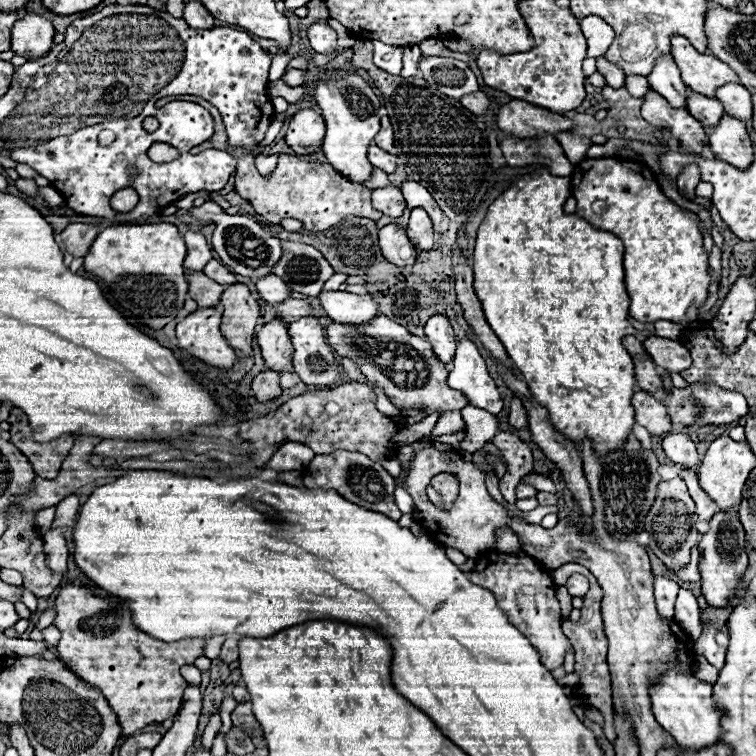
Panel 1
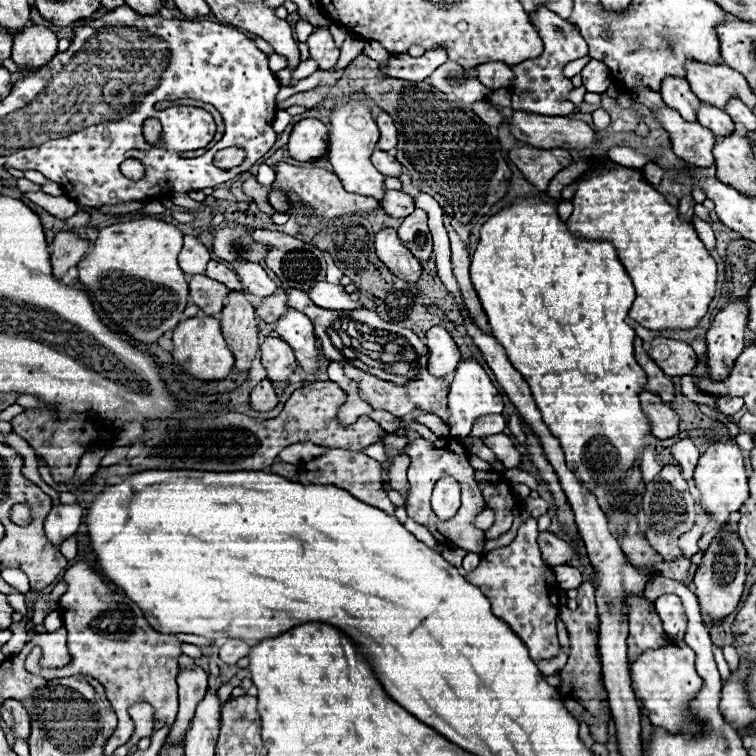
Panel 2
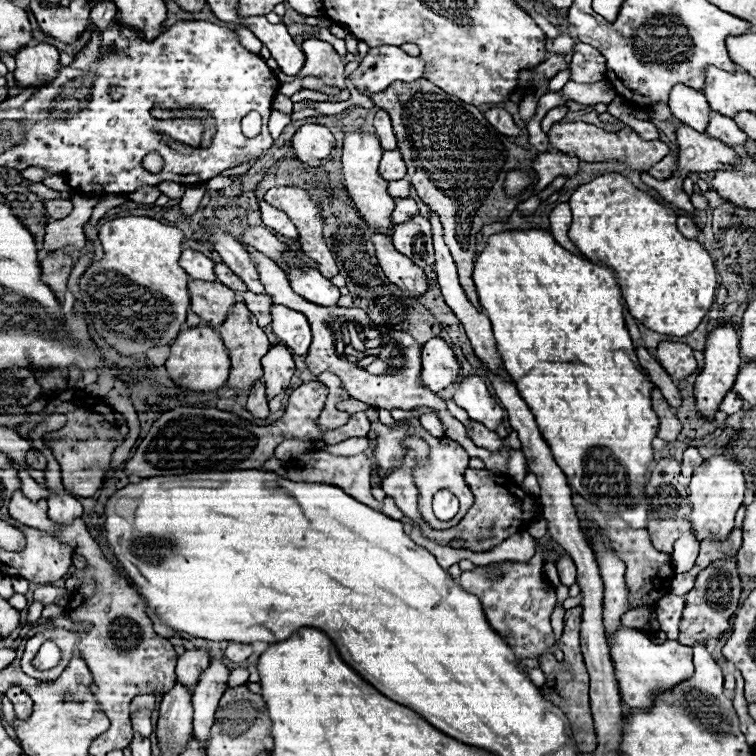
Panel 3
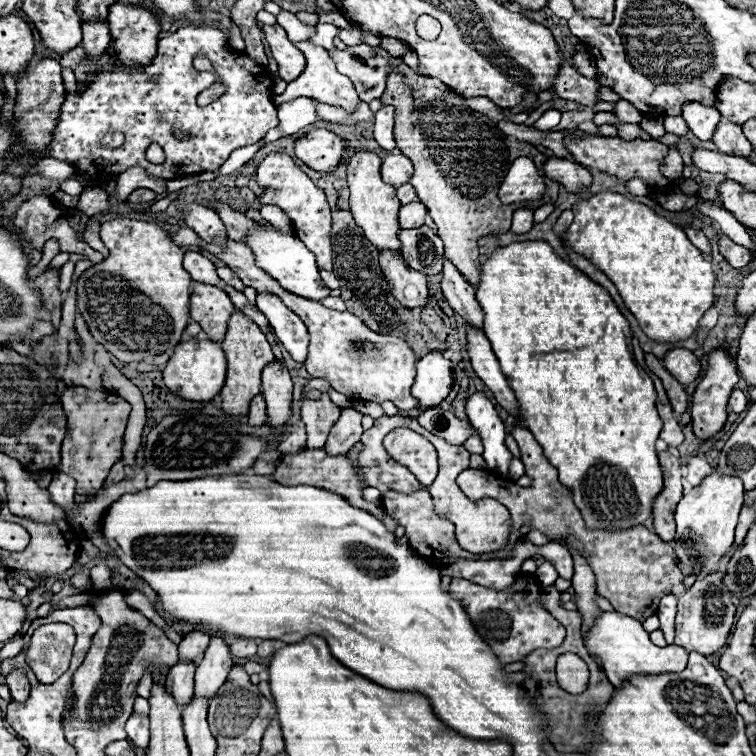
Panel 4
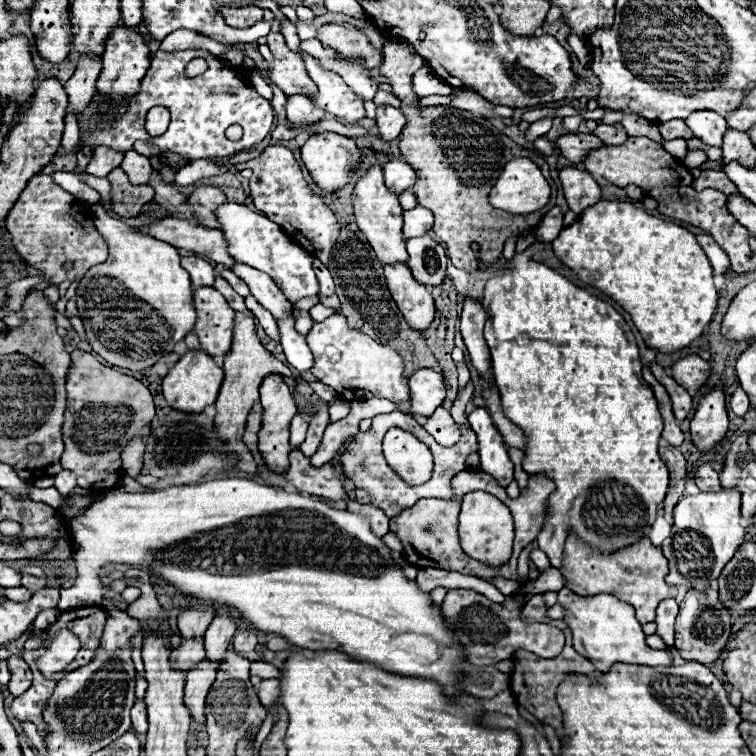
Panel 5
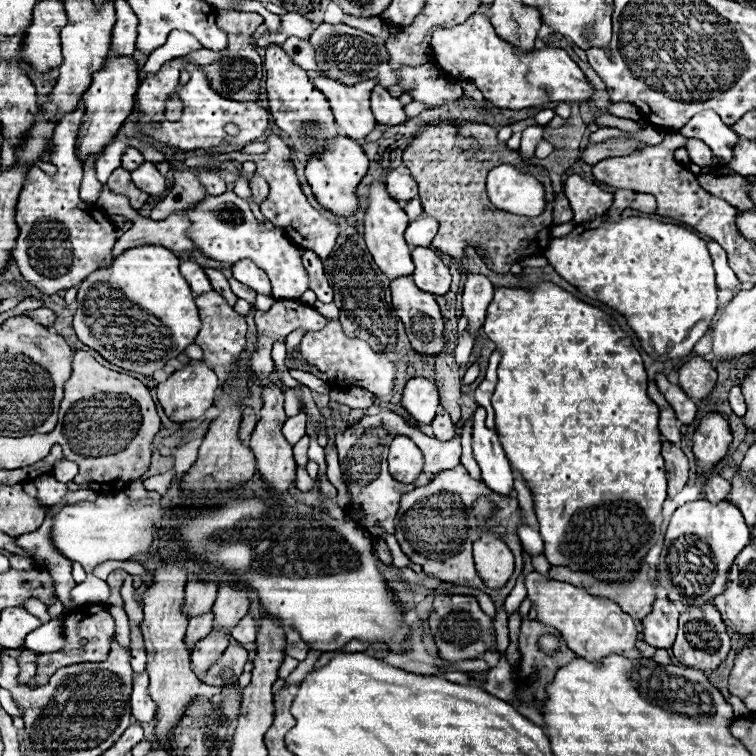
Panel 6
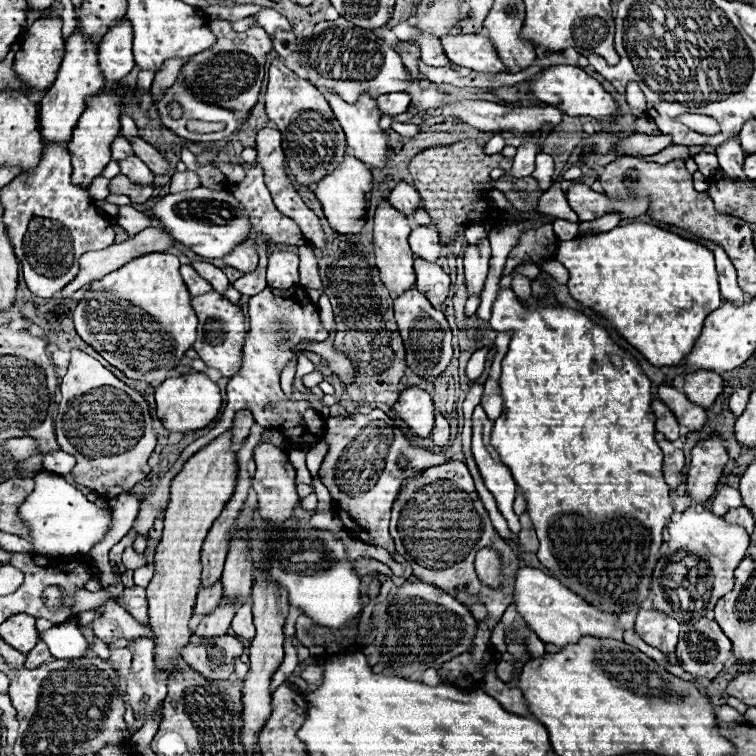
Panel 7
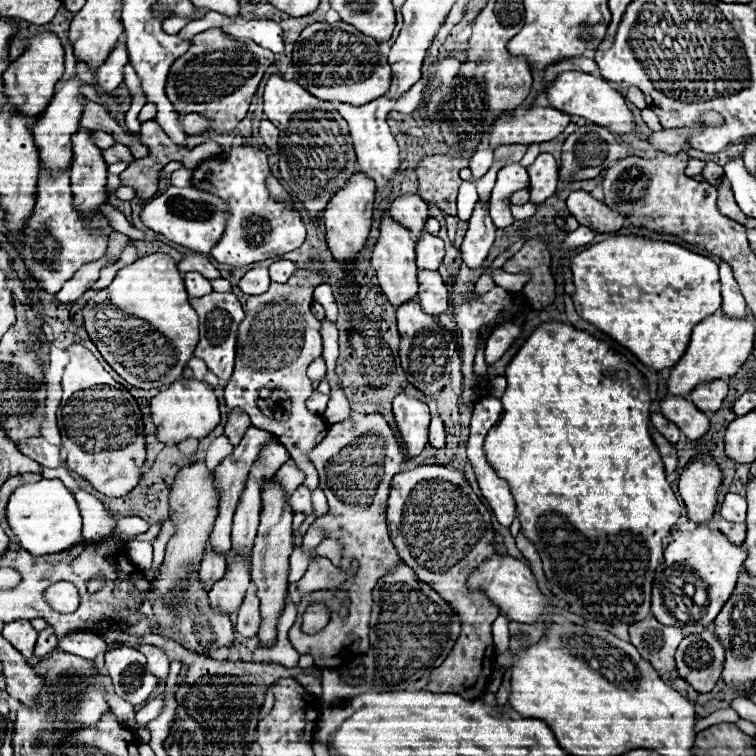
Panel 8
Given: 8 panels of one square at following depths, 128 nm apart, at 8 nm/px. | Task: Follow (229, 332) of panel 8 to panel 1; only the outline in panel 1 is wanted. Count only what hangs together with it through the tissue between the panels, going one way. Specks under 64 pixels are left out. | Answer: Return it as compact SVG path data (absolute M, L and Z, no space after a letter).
M184 270L186 280L190 284L190 296L198 302L198 306L218 306L220 304L220 296L224 292L224 286L212 282L206 274L202 272L194 272L194 270Z

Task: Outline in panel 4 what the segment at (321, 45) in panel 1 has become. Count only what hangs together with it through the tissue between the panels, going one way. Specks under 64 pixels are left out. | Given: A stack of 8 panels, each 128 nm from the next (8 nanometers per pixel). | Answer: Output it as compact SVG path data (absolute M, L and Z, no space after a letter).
M298 42L296 46L298 46L298 48L304 52L304 56L306 56L306 68L304 68L304 72L296 78L296 82L290 82L290 84L286 86L286 90L284 90L280 96L275 96L273 93L271 94L271 100L274 104L279 105L282 104L282 102L290 102L290 100L294 100L294 98L298 98L298 96L306 96L306 98L318 100L318 102L322 102L322 104L340 106L340 108L352 112L352 110L356 108L356 104L360 102L360 98L358 98L358 94L356 94L352 82L350 82L344 74L340 74L340 72L336 70L334 60L330 58L328 50L324 50L322 46L316 46L316 44L312 44L312 42Z

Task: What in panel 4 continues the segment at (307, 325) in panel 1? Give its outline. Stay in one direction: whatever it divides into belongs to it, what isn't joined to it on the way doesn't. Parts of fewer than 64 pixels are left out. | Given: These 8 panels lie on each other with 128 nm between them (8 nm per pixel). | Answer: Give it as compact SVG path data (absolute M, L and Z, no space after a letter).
M258 294L256 306L266 314L270 320L270 326L274 328L274 334L284 344L284 348L290 352L290 356L296 362L304 362L308 354L308 330L306 324L300 320L298 314L288 310L280 298L272 294Z

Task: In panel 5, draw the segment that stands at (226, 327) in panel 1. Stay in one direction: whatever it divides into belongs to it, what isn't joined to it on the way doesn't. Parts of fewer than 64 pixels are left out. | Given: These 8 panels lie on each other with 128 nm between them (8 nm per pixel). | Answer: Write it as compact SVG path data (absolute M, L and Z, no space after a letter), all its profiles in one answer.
M236 314L232 348L224 356L224 382L222 382L222 388L220 388L218 398L216 398L216 410L218 412L216 412L216 418L214 418L214 426L216 426L216 434L220 434L220 440L226 444L226 450L232 450L232 452L238 454L236 468L240 468L244 472L252 472L252 474L256 474L258 466L256 466L248 446L242 442L242 434L244 434L244 428L246 428L246 418L248 418L254 402L258 400L258 388L260 388L264 376L268 376L270 372L292 376L290 368L284 366L280 360L276 360L262 346L260 338L256 334L256 328L254 328L254 318L250 318L246 314Z

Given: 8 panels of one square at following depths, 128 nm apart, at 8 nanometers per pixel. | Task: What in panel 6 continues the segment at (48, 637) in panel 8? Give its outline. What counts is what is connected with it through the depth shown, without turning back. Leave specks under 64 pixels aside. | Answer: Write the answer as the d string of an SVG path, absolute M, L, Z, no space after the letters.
M22 650L20 656L18 656L18 666L20 666L20 676L18 676L18 682L30 682L36 674L36 656L34 652L30 650Z

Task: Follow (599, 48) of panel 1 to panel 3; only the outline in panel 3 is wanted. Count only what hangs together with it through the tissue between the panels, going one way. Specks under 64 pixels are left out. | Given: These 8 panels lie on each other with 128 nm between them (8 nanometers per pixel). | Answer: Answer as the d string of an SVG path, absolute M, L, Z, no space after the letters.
M570 64L566 70L559 72L554 78L549 81L548 92L558 92L571 79Z

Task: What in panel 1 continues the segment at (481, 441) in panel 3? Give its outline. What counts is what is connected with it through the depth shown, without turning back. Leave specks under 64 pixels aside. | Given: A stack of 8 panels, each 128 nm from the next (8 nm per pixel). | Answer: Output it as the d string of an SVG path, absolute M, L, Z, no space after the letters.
M498 432L492 438L492 444L502 452L504 462L508 464L506 476L500 480L500 492L506 502L516 502L514 488L532 470L532 450L512 432Z

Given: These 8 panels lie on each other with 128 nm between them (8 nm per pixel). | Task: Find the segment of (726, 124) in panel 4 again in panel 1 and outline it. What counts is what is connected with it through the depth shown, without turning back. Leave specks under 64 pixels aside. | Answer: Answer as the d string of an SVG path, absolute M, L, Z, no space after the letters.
M688 90L686 108L696 120L700 120L702 124L708 124L708 126L716 124L720 120L720 114L724 114L724 108L716 98L702 96L702 94L694 92L694 90Z

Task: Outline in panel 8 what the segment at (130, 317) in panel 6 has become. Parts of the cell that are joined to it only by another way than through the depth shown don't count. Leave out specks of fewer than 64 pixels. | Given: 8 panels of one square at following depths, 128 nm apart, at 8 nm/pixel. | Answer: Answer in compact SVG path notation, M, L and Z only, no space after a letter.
M150 254L118 270L112 284L88 300L82 318L104 360L128 384L142 390L176 382L198 342L198 316L188 302L176 262L168 254Z

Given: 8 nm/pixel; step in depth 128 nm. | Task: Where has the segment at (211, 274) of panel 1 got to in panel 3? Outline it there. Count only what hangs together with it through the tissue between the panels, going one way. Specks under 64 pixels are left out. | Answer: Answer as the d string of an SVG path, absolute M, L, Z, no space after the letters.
M216 264L214 274L216 274L216 280L218 282L222 282L228 288L232 288L234 292L246 292L248 290L244 286L244 282L240 282L240 278L236 278L236 274L232 274L232 270L226 264Z

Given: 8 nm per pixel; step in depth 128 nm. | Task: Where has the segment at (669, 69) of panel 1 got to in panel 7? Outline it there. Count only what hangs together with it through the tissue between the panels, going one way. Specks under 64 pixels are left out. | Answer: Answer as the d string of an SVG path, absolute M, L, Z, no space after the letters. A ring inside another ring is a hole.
M688 114L684 124L690 130L694 130L698 134L704 134L704 136L716 136L716 134L720 134L718 122L712 116L706 116L706 114ZM732 138L724 140L722 144L714 146L714 152L716 152L718 160L720 160L720 168L722 168L728 176L740 178L740 180L744 180L744 182L752 182L752 180L748 180L748 178L744 176L744 172L742 172L744 150L742 150L742 146L740 146L736 140L732 140Z

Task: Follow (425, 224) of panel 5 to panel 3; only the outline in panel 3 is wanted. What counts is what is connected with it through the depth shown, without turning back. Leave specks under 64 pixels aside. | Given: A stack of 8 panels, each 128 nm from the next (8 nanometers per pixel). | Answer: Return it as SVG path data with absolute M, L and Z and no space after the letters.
M394 198L394 210L392 210L392 222L406 222L408 218L412 218L412 214L418 212L418 206L414 202L414 198Z

